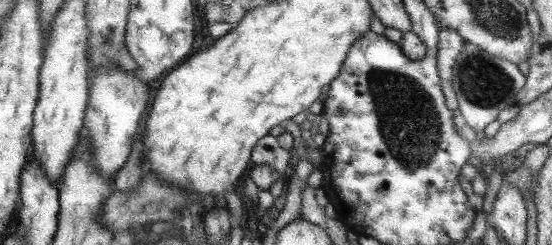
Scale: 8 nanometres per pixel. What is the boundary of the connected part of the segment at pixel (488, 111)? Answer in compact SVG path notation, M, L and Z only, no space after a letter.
M465 43L457 53L455 65L451 72L451 88L457 96L457 109L472 131L481 137L485 126L497 118L500 110L516 104L515 96L525 85L525 75L517 69L516 64L489 55L471 43Z

